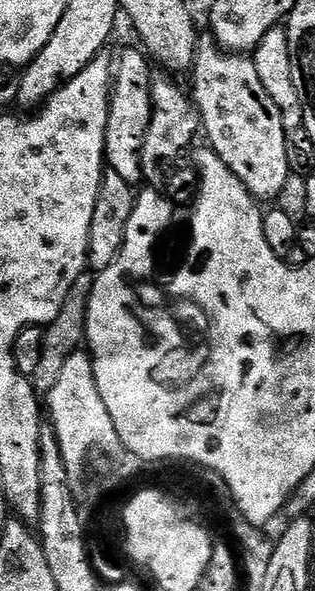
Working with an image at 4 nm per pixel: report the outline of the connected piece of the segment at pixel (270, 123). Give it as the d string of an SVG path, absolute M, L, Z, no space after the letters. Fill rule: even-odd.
M212 38L200 40L197 52L193 58L191 76L193 75L193 89L191 98L197 106L201 116L203 135L209 138L212 154L217 155L243 181L243 185L258 201L275 201L279 193L283 193L283 185L290 175L287 165L287 137L283 125L283 113L279 113L279 105L275 105L275 97L267 93L263 81L259 81L259 73L255 70L252 58L245 53L234 53L218 47Z

